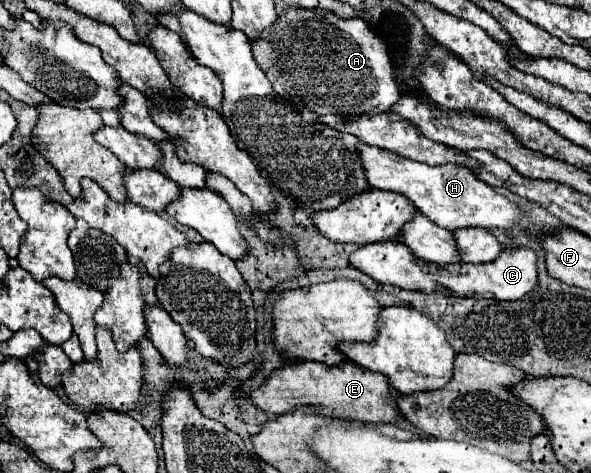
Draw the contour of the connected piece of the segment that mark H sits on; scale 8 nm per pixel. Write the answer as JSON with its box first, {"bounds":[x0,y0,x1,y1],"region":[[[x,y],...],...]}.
{"bounds":[357,144,521,232],"region":[[[357,144],[357,152],[361,156],[361,166],[365,170],[365,178],[373,188],[389,190],[403,194],[413,206],[431,218],[441,228],[451,232],[459,228],[479,226],[479,228],[499,228],[499,230],[515,230],[521,228],[521,210],[511,204],[505,196],[497,194],[491,186],[477,180],[469,168],[459,164],[445,166],[429,166],[409,158],[401,158],[389,150],[381,150],[367,144]]]}

